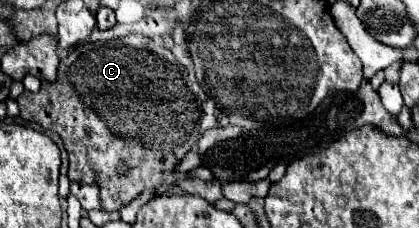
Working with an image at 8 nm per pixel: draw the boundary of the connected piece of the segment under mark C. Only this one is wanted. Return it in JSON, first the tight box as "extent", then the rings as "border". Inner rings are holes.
{"extent":[16,35,206,211],"border":[[[126,35],[120,39],[96,43],[86,41],[74,47],[60,61],[56,83],[42,83],[42,89],[38,93],[24,91],[16,101],[20,107],[20,117],[24,121],[34,121],[42,129],[54,131],[62,137],[64,147],[70,155],[70,181],[92,185],[96,169],[102,211],[118,211],[136,199],[144,189],[162,185],[162,175],[172,173],[198,141],[202,103],[206,101],[206,93],[202,91],[198,79],[190,73],[194,71],[174,59],[172,51],[156,45],[144,35]],[[120,163],[128,167],[128,175],[116,175],[116,167],[120,167]]]}

